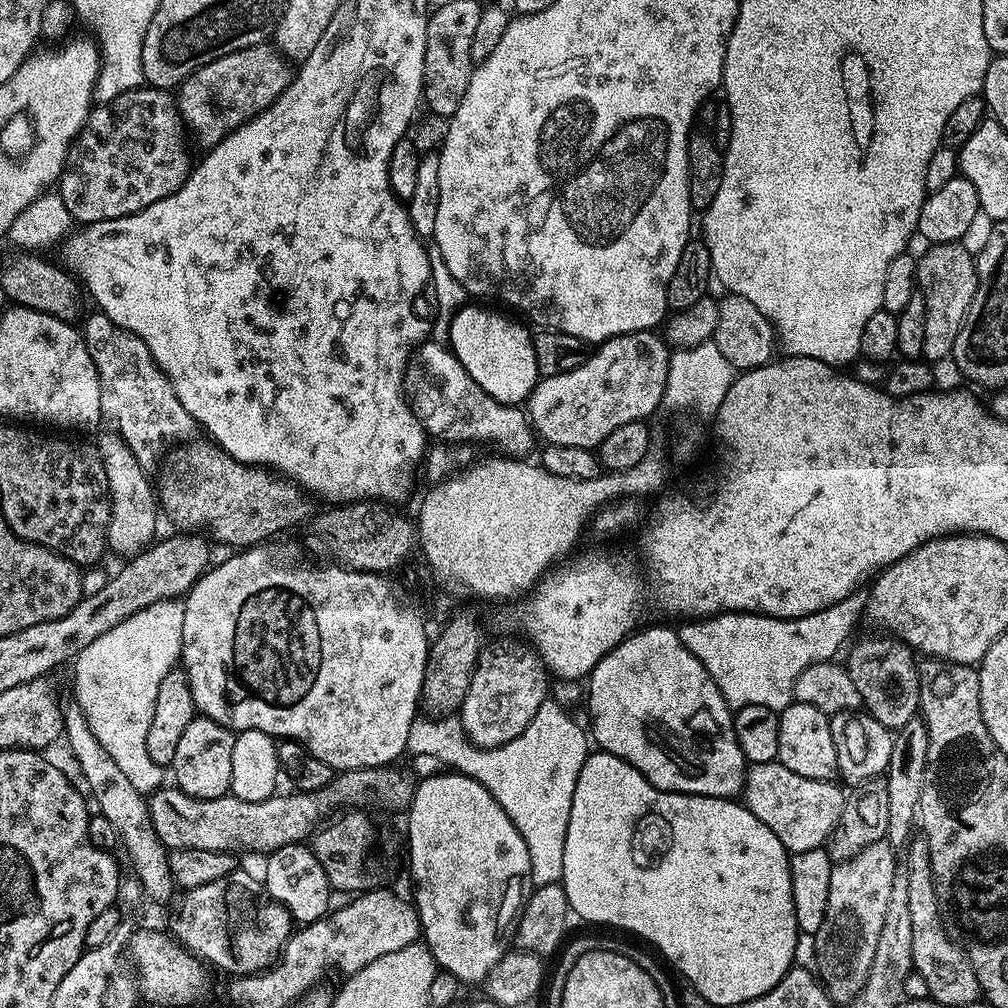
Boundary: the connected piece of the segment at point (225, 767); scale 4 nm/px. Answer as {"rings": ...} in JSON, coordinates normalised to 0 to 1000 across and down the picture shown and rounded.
{"rings":[[[198,708],[181,724],[181,732],[177,732],[177,744],[169,759],[175,765],[174,777],[185,788],[196,792],[216,792],[229,787],[228,751],[232,745],[232,726],[215,714]]]}

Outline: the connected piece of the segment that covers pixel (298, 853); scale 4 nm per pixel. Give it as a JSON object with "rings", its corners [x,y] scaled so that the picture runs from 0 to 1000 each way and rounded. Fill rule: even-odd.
{"rings":[[[295,835],[274,842],[265,850],[260,877],[265,888],[282,900],[295,918],[311,917],[326,904],[325,885],[327,878],[319,855],[305,836]]]}

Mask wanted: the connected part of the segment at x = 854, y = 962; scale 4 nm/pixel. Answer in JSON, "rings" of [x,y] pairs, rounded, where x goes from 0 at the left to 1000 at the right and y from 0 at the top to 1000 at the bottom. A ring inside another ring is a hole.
{"rings":[[[863,836],[848,849],[834,852],[823,867],[823,891],[815,922],[817,934],[813,937],[812,971],[830,998],[840,998],[859,978],[871,942],[871,931],[875,931],[883,887],[891,872],[890,846],[884,837],[872,836]]]}

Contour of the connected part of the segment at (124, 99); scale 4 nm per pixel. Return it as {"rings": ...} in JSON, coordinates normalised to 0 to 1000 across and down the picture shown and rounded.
{"rings":[[[140,85],[113,97],[108,103],[95,103],[67,150],[67,161],[58,180],[58,191],[64,198],[72,217],[83,224],[116,218],[137,208],[145,208],[145,204],[176,190],[188,170],[183,131],[185,135],[176,96],[166,87]]]}

